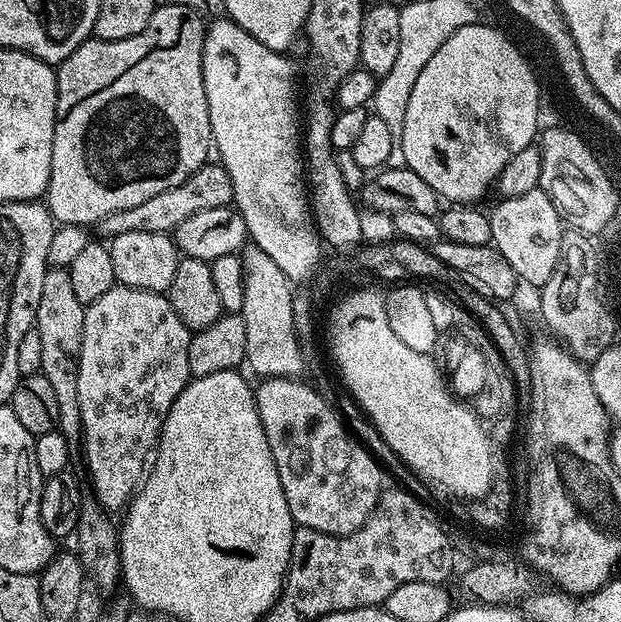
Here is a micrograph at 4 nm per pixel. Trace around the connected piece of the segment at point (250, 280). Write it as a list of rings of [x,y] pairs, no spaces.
[[[257,247],[243,248],[240,256],[242,266],[246,272],[244,275],[244,303],[240,314],[244,319],[244,331],[246,332],[245,364],[250,365],[251,371],[259,373],[257,376],[262,379],[267,377],[297,378],[301,374],[298,372],[302,369],[304,358],[302,348],[298,342],[296,326],[293,322],[294,297],[296,293],[292,288],[292,283],[284,275],[284,271],[280,271],[280,267],[276,267],[276,263],[272,263],[272,259],[268,255],[264,255],[264,251],[260,251]]]

